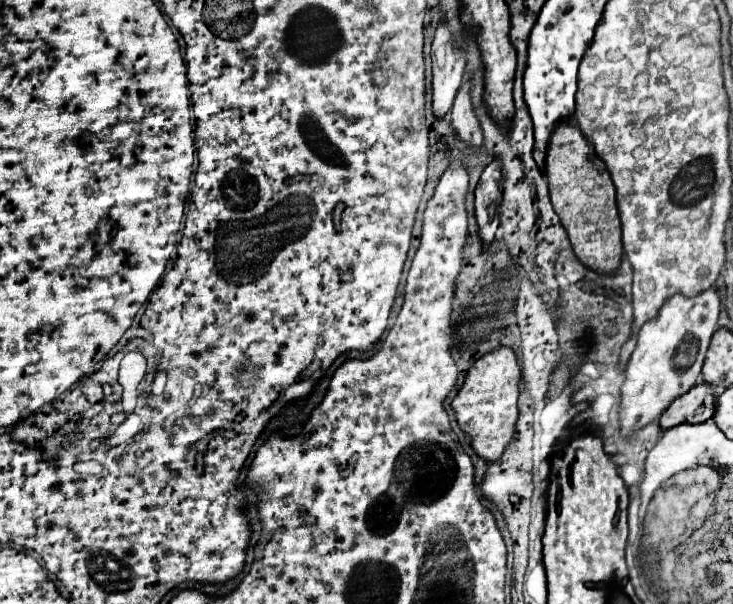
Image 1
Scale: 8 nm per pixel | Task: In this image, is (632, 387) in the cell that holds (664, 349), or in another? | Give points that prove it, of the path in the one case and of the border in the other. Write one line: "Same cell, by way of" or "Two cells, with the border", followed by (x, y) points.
Same cell, by way of (644, 364)

